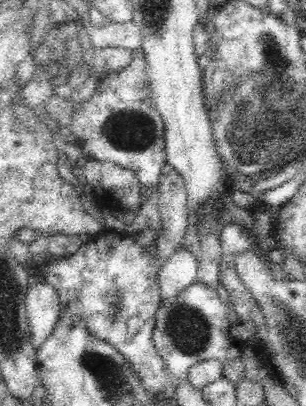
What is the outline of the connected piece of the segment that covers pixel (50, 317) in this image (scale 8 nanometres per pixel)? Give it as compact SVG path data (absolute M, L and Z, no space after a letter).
M41 275L33 277L25 296L25 309L30 343L38 348L61 317L58 289Z

